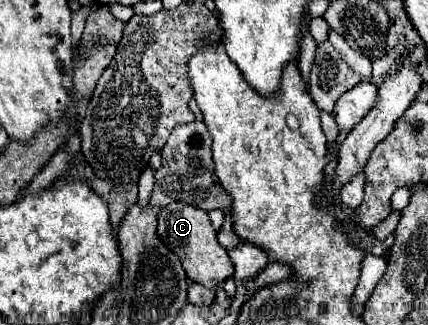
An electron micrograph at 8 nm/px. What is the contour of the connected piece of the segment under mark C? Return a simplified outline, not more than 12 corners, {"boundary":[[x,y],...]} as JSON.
{"boundary":[[169,203],[159,239],[189,281],[215,289],[235,269],[203,209]]}

